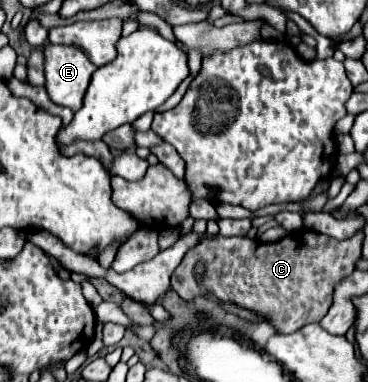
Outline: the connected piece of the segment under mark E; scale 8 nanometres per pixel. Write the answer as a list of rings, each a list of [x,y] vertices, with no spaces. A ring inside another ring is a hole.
[[[47,45],[45,53],[45,89],[53,103],[69,107],[71,111],[81,109],[81,99],[87,91],[95,65],[77,47]]]

